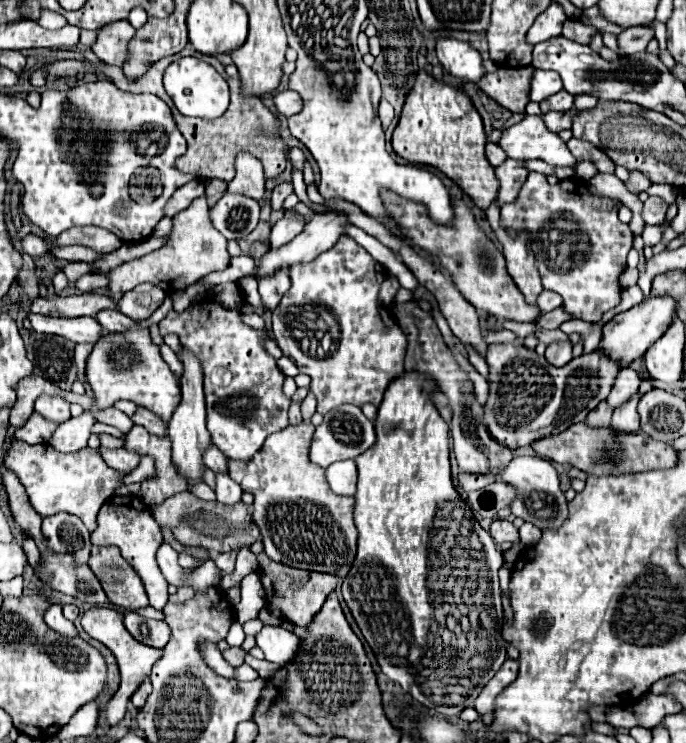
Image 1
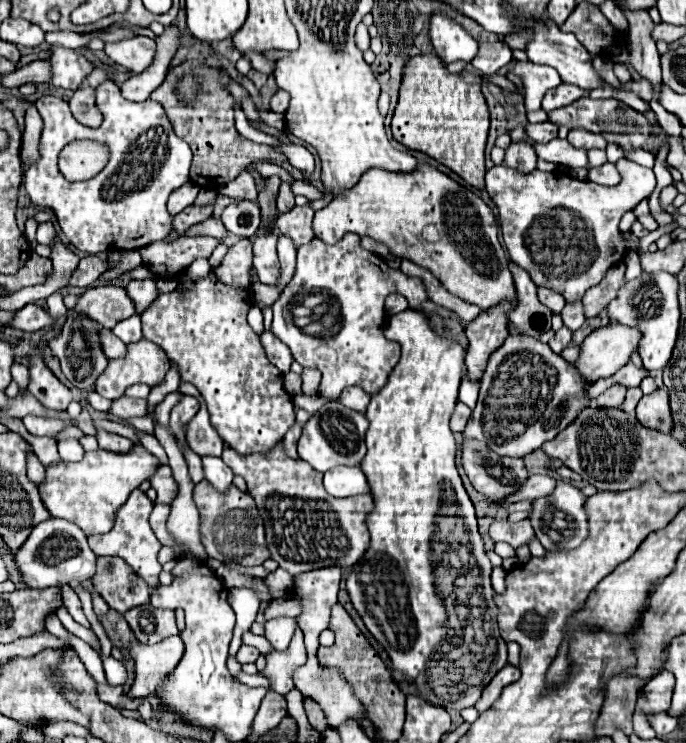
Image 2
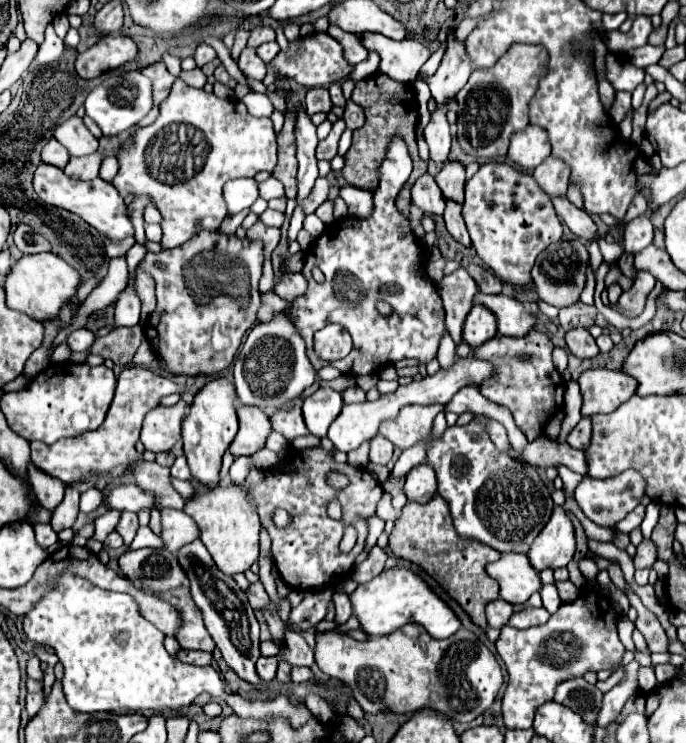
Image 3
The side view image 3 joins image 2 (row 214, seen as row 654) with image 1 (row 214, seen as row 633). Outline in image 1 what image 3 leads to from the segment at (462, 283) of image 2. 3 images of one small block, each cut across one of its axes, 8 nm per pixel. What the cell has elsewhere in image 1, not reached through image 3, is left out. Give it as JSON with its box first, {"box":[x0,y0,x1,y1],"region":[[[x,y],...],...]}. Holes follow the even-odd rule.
{"box":[258,192,542,322],"region":[[[384,192],[382,200],[388,212],[392,212],[392,218],[396,218],[400,226],[404,226],[402,230],[408,236],[408,240],[424,254],[436,254],[440,258],[442,264],[440,270],[452,278],[452,282],[462,292],[462,296],[470,304],[474,304],[478,312],[486,312],[496,318],[514,320],[514,322],[534,322],[538,316],[542,316],[538,306],[528,304],[524,300],[524,296],[520,294],[520,290],[516,288],[516,284],[506,272],[506,262],[502,252],[496,248],[496,244],[492,244],[486,238],[482,228],[476,224],[470,208],[466,208],[462,200],[452,200],[456,214],[452,226],[442,226],[432,222],[428,218],[428,210],[424,204],[400,198],[392,192]],[[338,212],[316,214],[288,246],[282,246],[280,250],[268,250],[262,256],[258,268],[258,280],[276,274],[276,270],[288,268],[296,262],[310,262],[324,250],[332,248],[336,240],[344,234],[346,222],[348,222],[346,214]]]}

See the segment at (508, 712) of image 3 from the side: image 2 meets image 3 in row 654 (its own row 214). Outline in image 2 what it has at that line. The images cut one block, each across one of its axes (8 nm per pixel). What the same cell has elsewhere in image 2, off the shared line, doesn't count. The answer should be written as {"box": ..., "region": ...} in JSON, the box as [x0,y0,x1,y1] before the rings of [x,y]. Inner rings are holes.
{"box":[486,158,656,302],"region":[[[625,158],[619,159],[616,167],[624,178],[622,184],[618,186],[578,182],[572,180],[568,174],[560,174],[560,172],[532,170],[528,174],[522,174],[506,166],[494,166],[486,172],[486,190],[500,210],[500,228],[504,234],[504,244],[508,248],[510,260],[516,262],[520,268],[528,270],[536,286],[552,288],[554,292],[560,292],[568,302],[574,302],[580,300],[588,288],[596,286],[616,262],[624,260],[626,246],[620,238],[618,222],[624,212],[634,210],[634,206],[642,198],[652,194],[652,190],[656,188],[656,178],[650,168],[644,168]]]}

